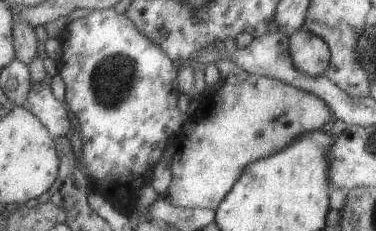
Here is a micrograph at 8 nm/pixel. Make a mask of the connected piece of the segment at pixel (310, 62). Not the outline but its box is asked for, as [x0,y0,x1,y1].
[290,28,331,76]

